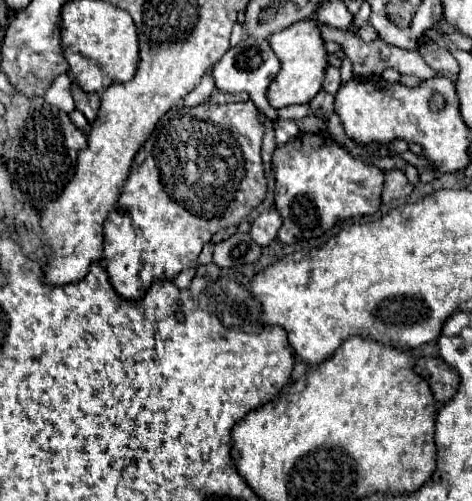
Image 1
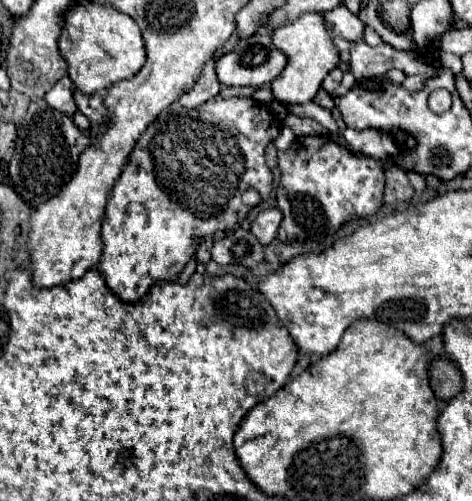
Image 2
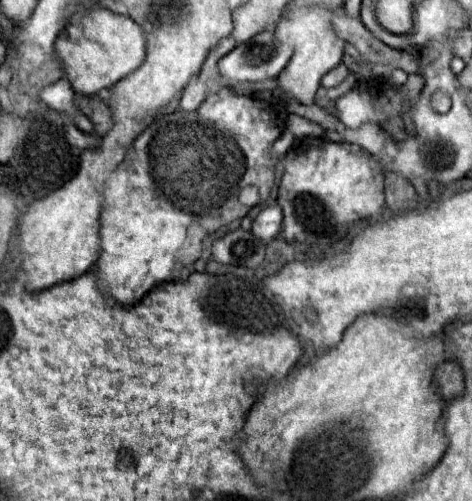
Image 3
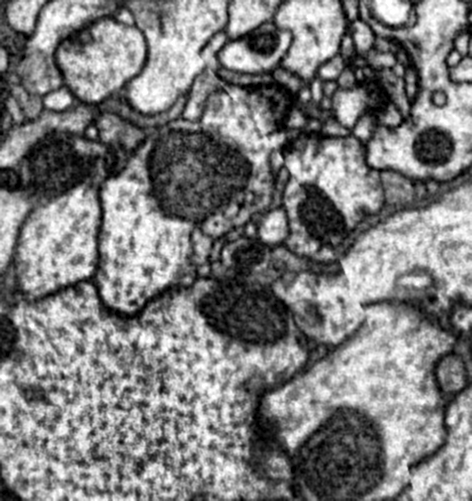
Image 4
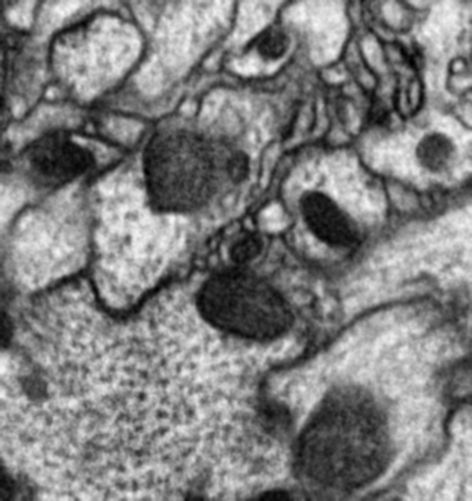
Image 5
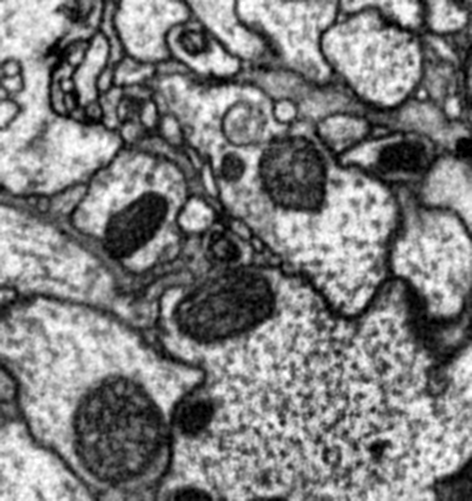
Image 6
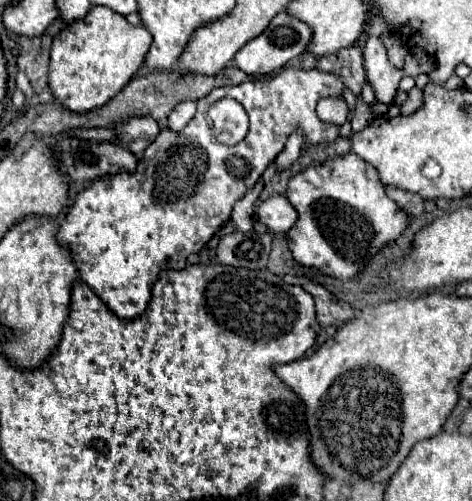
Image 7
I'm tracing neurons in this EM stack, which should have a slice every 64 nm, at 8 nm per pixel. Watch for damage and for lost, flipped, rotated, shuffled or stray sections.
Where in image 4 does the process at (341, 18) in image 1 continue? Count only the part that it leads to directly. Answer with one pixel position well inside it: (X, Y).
(364, 38)

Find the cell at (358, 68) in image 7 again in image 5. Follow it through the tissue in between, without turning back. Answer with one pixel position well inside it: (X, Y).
(338, 74)

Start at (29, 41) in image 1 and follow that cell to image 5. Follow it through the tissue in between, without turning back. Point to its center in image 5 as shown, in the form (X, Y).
(66, 9)

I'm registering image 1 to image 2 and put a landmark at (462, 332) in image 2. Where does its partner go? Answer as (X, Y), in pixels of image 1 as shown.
(462, 332)

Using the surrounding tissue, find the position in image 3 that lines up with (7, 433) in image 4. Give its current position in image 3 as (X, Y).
(4, 426)

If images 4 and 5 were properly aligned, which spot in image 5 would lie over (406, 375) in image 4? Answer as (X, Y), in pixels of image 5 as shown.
(409, 382)

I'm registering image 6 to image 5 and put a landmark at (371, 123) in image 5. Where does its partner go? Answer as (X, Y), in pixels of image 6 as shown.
(100, 123)

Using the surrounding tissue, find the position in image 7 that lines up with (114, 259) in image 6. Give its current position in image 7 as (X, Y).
(357, 259)

